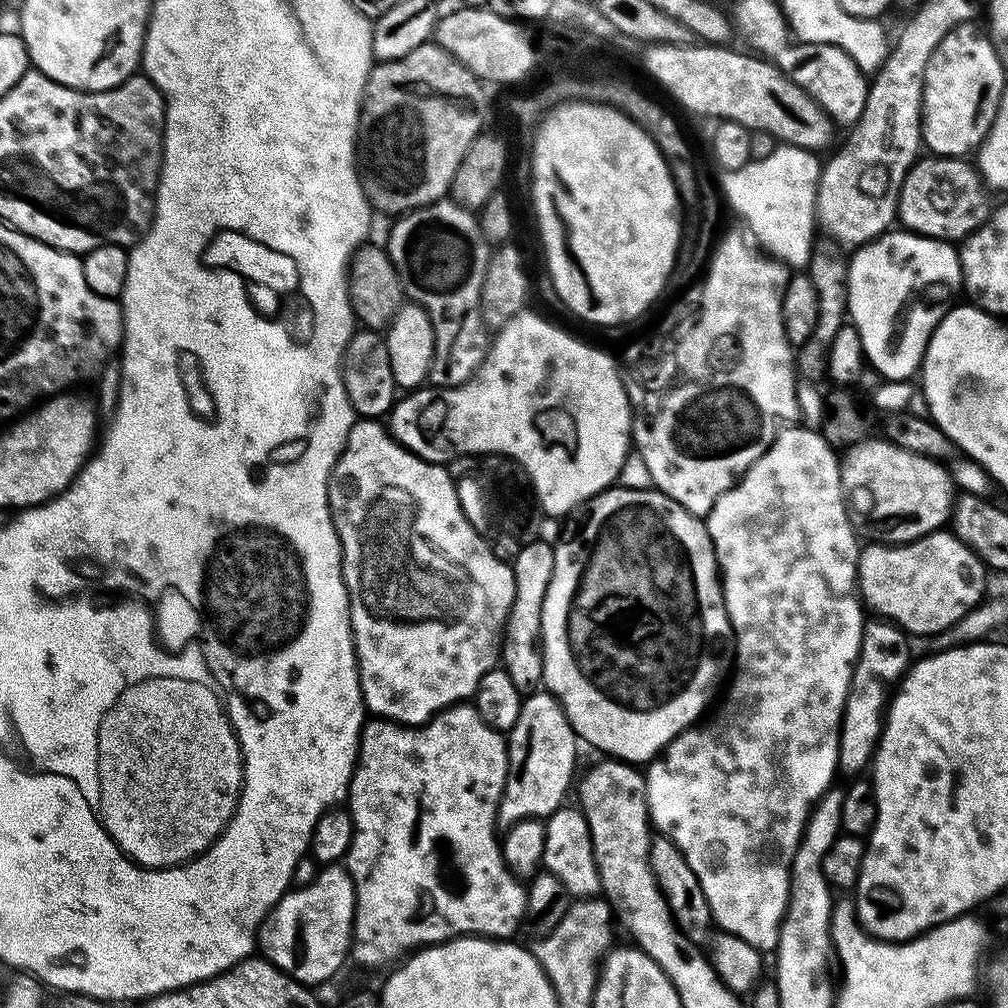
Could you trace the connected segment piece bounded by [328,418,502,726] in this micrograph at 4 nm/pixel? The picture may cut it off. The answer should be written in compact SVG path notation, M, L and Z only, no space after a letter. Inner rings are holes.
M363 418L357 419L353 423L350 434L344 443L344 450L336 459L336 465L332 468L332 473L328 479L328 505L330 506L330 514L332 521L336 527L336 533L340 539L340 550L342 553L342 563L344 566L344 585L348 591L348 609L350 610L350 622L352 623L352 645L356 647L356 668L360 672L360 693L364 699L365 709L373 717L383 718L385 720L392 720L395 724L410 724L419 726L427 724L437 712L443 712L444 709L452 707L454 704L461 702L468 702L476 695L476 687L478 682L487 674L492 668L497 667L498 657L502 647L502 637L494 636L494 640L490 636L478 636L478 638L460 638L460 628L456 626L456 620L466 620L466 612L470 612L470 590L474 586L472 578L466 574L462 576L458 570L454 570L452 566L460 566L448 552L446 548L436 550L436 556L432 554L432 558L428 556L428 540L418 542L422 538L404 538L404 530L402 526L392 526L388 524L388 515L386 514L386 522L376 522L376 516L381 515L382 502L390 502L390 494L401 494L405 492L406 502L416 502L415 506L420 508L420 502L448 502L448 518L456 520L460 518L463 512L462 504L459 502L459 490L457 488L457 481L448 473L449 469L443 464L431 464L422 458L418 458L412 452L407 452L402 445L400 445L392 433L388 431L387 427L380 420L366 420ZM370 512L376 516L370 518Z

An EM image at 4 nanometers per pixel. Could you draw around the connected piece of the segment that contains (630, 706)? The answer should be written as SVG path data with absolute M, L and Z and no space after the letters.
M613 486L592 497L583 509L584 521L581 522L580 529L565 544L555 545L554 574L550 578L550 586L546 590L542 606L542 684L559 700L570 726L583 743L585 740L586 743L593 744L598 751L604 752L600 754L605 757L622 760L633 766L644 766L655 760L675 736L693 727L705 715L704 703L708 696L714 695L720 679L729 675L730 665L734 660L734 637L724 605L724 589L718 575L716 551L708 536L707 523L701 517L690 514L690 510L674 502L674 498L670 498L665 492L653 490L651 487L620 487Z

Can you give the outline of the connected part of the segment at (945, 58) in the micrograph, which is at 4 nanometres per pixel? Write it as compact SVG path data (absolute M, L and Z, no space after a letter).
M971 23L960 24L950 30L938 42L934 54L930 54L930 62L924 75L924 111L922 113L922 140L929 153L937 156L967 157L979 149L980 143L994 126L994 118L998 114L998 106L1002 94L1006 90L1004 73L1006 67L1001 62L989 37L972 28Z

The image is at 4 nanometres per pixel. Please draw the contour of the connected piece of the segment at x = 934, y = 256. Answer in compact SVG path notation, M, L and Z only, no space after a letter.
M889 230L855 249L848 261L848 311L850 324L860 336L867 363L881 372L885 381L911 381L921 371L924 351L932 332L947 309L953 307L956 291L962 288L960 253L949 241L932 240L907 230Z

